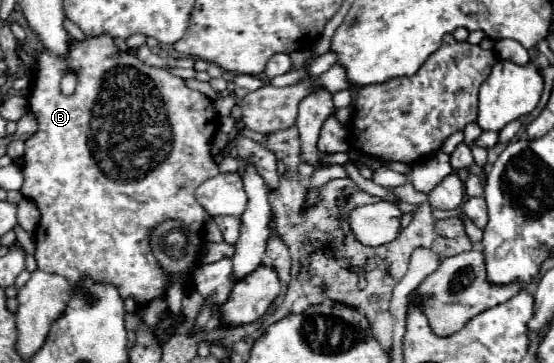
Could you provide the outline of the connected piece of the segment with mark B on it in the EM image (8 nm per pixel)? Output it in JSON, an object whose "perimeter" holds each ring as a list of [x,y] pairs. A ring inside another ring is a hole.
{"perimeter":[[[102,33],[102,35],[96,35],[96,37],[86,37],[84,41],[72,39],[70,47],[68,47],[68,53],[64,57],[54,55],[48,49],[34,51],[34,57],[36,57],[36,71],[34,71],[34,83],[30,87],[28,103],[30,103],[30,111],[38,119],[38,131],[26,141],[26,151],[24,151],[24,157],[22,157],[24,185],[22,185],[20,191],[22,191],[22,195],[26,199],[32,199],[36,203],[36,207],[40,209],[40,215],[42,215],[40,217],[40,227],[44,231],[34,233],[34,237],[36,237],[36,253],[34,253],[34,257],[38,261],[38,269],[42,269],[46,273],[58,273],[58,275],[66,277],[72,287],[78,285],[80,277],[90,277],[90,279],[94,279],[98,283],[112,283],[112,285],[118,287],[118,291],[120,291],[120,295],[124,299],[134,297],[136,305],[142,307],[148,301],[164,295],[166,287],[168,287],[168,277],[166,277],[166,273],[162,271],[162,267],[158,265],[158,261],[152,255],[150,229],[160,225],[166,219],[180,219],[180,221],[184,221],[188,231],[202,233],[202,227],[204,227],[204,223],[208,219],[208,213],[194,199],[194,189],[202,181],[206,181],[206,179],[210,179],[210,177],[214,177],[218,173],[218,165],[214,163],[212,151],[210,151],[210,141],[212,141],[212,137],[216,133],[216,127],[218,127],[218,123],[216,123],[218,113],[216,113],[212,101],[206,95],[202,95],[200,91],[190,89],[184,79],[172,75],[168,69],[144,65],[138,57],[128,55],[126,51],[120,51],[116,47],[114,39],[108,33]],[[70,71],[76,73],[78,85],[76,85],[76,91],[72,95],[62,95],[60,79]]]}

